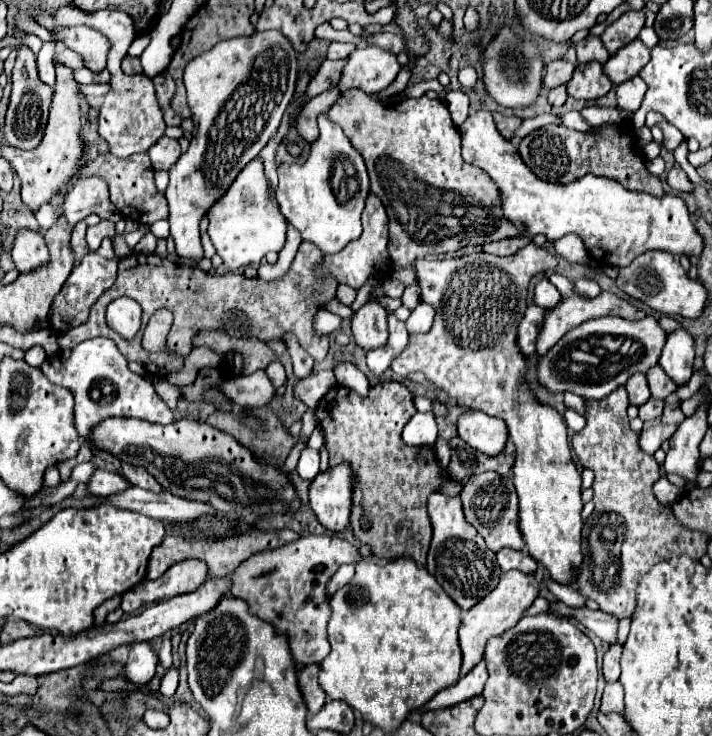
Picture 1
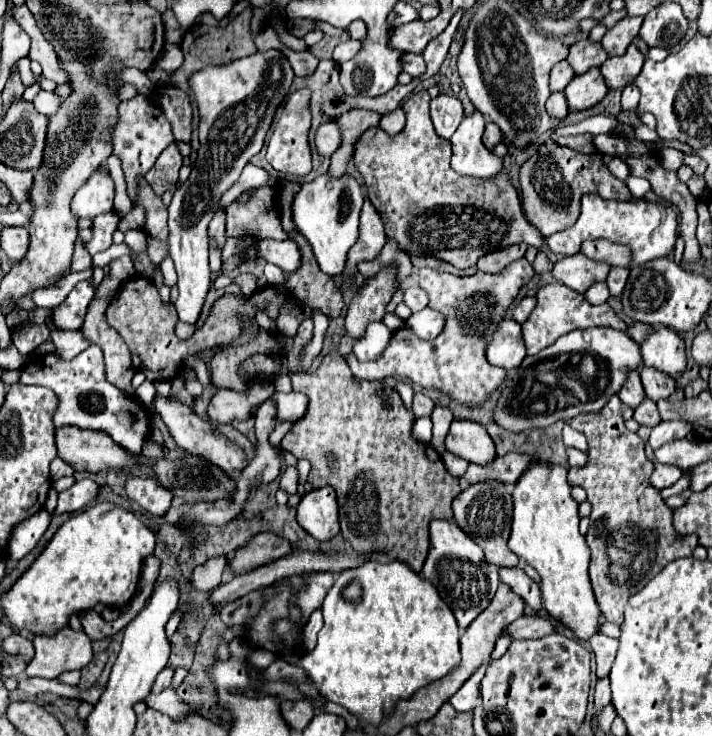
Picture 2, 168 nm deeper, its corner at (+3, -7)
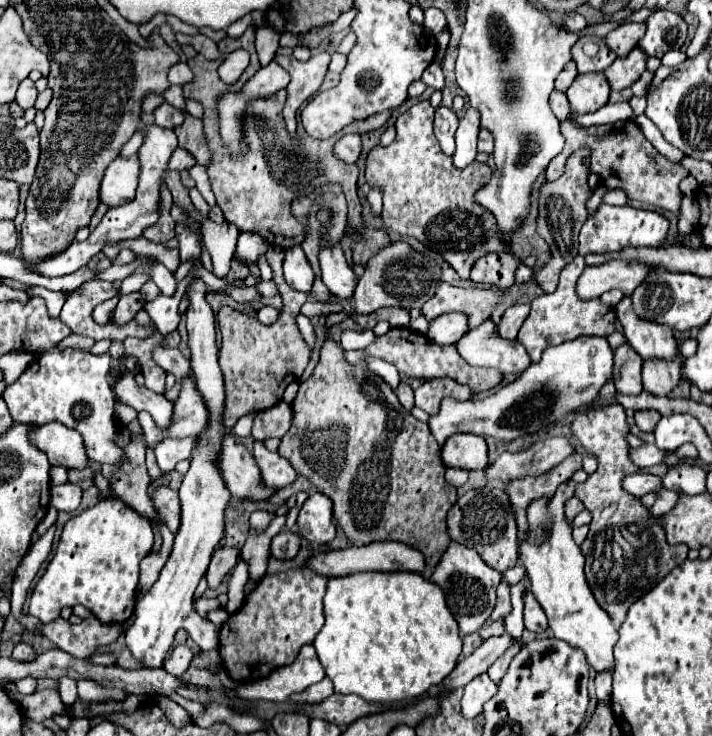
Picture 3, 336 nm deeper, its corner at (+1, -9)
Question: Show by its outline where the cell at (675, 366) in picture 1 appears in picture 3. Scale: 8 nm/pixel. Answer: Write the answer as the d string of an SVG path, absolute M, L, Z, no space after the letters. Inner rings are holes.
M622 297L622 301L616 305L614 311L624 327L628 343L642 359L672 361L678 355L678 343L674 339L672 329L644 321L638 315L634 315L630 297Z

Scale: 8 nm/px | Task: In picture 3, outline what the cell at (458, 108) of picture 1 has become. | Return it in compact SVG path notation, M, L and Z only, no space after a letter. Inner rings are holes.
M448 107L436 109L436 121L434 121L434 135L440 141L440 147L446 155L454 153L454 133L458 129L458 117Z

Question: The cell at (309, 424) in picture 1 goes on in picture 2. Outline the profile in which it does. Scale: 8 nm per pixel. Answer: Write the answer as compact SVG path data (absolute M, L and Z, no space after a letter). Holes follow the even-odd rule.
M288 467L288 469L284 471L284 475L280 477L280 489L282 489L282 487L296 487L296 489L298 489L296 481L298 481L298 471L296 471L294 467Z

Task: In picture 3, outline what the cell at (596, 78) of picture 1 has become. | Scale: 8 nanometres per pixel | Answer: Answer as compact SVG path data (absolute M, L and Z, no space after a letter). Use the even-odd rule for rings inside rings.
M602 73L578 75L566 91L572 113L592 113L608 103L610 85Z

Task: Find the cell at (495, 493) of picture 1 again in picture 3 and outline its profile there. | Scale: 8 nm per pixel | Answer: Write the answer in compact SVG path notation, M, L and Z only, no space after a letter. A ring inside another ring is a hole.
M480 487L464 493L448 513L450 537L466 547L478 551L482 561L486 561L496 571L508 571L518 559L518 527L514 509L510 505L508 493L496 487Z

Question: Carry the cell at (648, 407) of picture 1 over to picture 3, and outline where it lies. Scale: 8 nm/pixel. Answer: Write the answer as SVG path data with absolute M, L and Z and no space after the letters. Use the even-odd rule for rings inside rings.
M648 409L648 411L636 411L636 415L634 415L638 429L640 431L646 431L646 433L652 433L654 431L656 423L660 421L660 417L662 415L658 411L652 411L652 409Z

